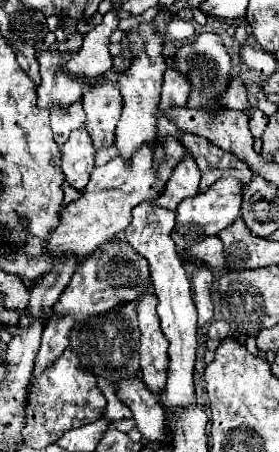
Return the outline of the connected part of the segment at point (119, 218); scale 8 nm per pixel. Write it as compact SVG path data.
M166 137L162 145L166 161L156 171L152 171L154 143L142 145L142 149L138 149L128 163L118 155L110 159L106 165L94 167L88 187L82 191L82 197L70 203L66 209L62 209L60 225L54 229L54 233L50 233L48 239L48 253L54 255L58 253L58 249L70 249L76 257L88 257L90 253L94 253L98 243L108 241L116 233L124 231L132 221L132 209L144 201L154 201L166 187L172 169L188 153L178 137Z

